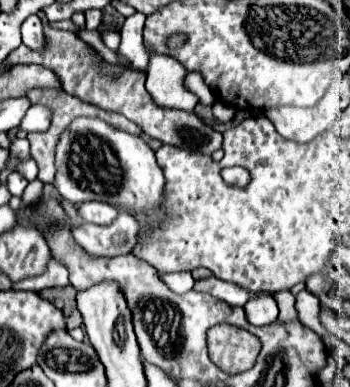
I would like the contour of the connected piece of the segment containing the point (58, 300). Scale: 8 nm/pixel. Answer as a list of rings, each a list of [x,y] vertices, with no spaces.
[[[64,286],[64,288],[44,288],[38,292],[42,298],[50,300],[66,318],[66,328],[78,328],[82,326],[82,316],[76,308],[76,290],[72,286]]]

